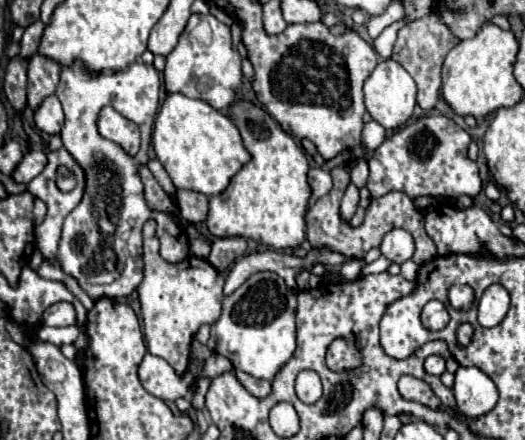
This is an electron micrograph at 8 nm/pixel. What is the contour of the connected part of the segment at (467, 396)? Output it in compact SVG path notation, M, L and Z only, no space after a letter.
M460 366L454 374L454 396L456 406L470 418L484 416L498 402L498 390L492 378L476 366Z

